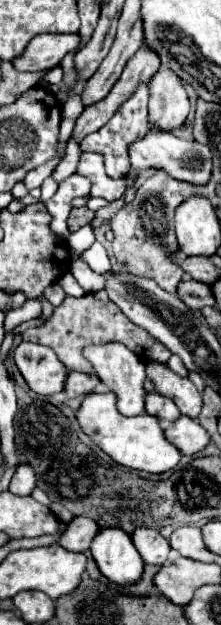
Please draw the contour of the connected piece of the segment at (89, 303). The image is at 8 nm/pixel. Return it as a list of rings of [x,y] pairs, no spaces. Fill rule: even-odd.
[[[96,291],[96,293],[88,293],[80,299],[76,297],[66,297],[62,301],[62,305],[54,307],[50,319],[36,329],[28,329],[22,333],[24,341],[32,341],[32,343],[40,343],[46,347],[52,347],[58,355],[58,359],[70,369],[70,371],[80,371],[80,373],[92,373],[92,365],[84,359],[82,351],[86,345],[100,345],[100,343],[112,343],[118,341],[122,345],[126,345],[128,349],[132,349],[136,355],[140,355],[142,359],[150,361],[156,359],[160,363],[168,361],[168,349],[158,341],[152,339],[152,335],[148,335],[148,331],[144,331],[142,327],[136,327],[106,295],[106,291]]]

